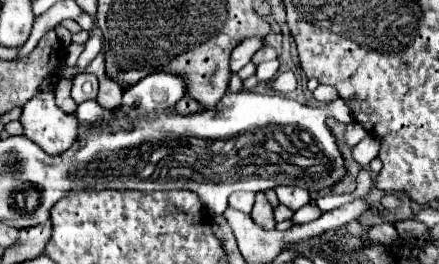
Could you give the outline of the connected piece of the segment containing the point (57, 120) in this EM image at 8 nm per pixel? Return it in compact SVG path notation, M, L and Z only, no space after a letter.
M38 93L38 97L26 103L20 123L24 135L40 145L48 155L64 153L78 137L76 115L64 113L48 93Z

